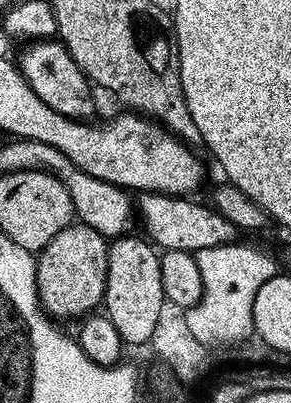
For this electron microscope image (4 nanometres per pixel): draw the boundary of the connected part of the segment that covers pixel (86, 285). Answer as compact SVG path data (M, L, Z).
M78 221L51 237L49 244L36 256L37 296L41 310L57 321L80 320L96 312L105 297L108 256L107 239Z

